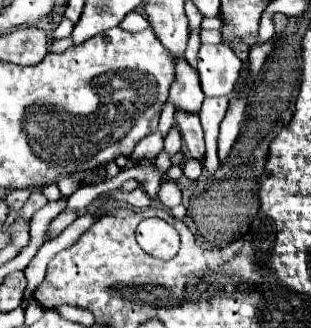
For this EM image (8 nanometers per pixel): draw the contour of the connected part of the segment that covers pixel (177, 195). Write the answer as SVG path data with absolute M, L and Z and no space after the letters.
M170 180L162 182L160 192L158 192L158 200L160 200L160 204L166 206L166 208L178 206L178 204L182 202L182 192L180 192L178 184L176 184L176 182L170 182Z

